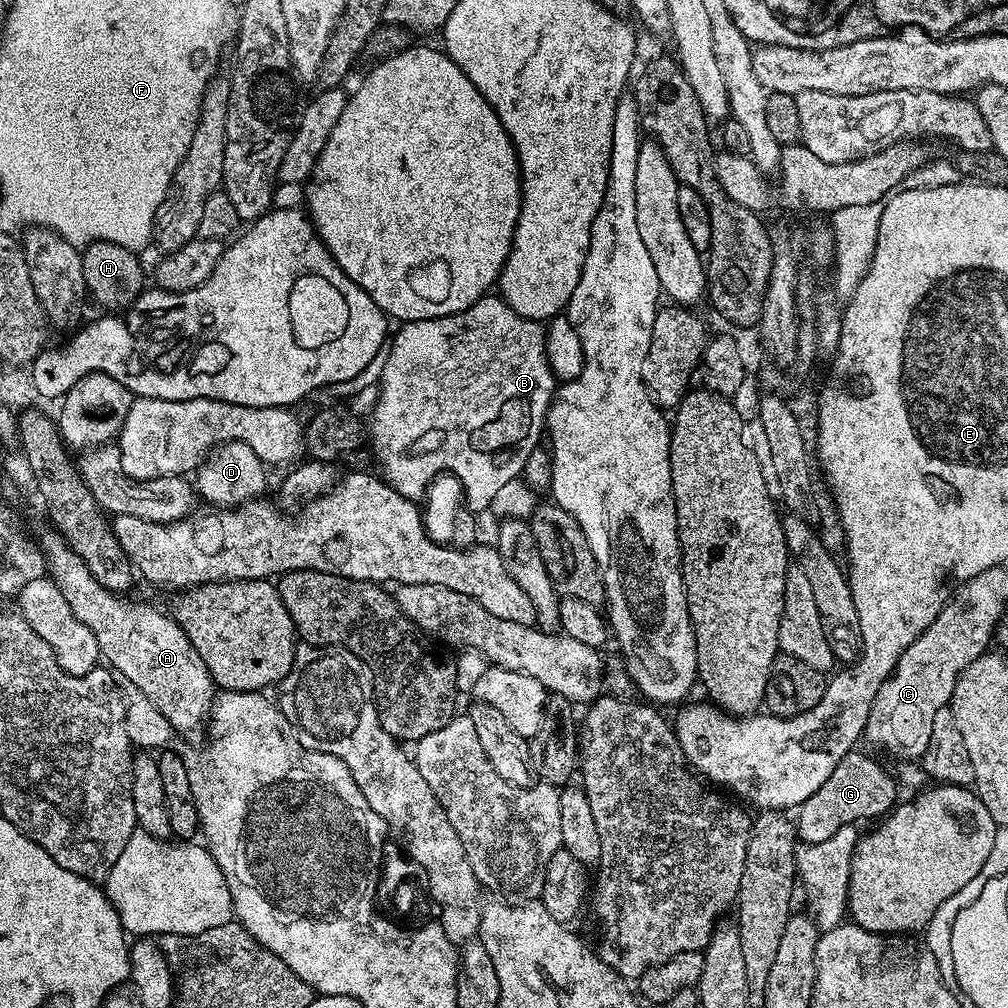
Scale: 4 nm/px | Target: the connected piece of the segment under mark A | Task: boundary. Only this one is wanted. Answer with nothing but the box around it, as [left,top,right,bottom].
[42,534,214,733]

